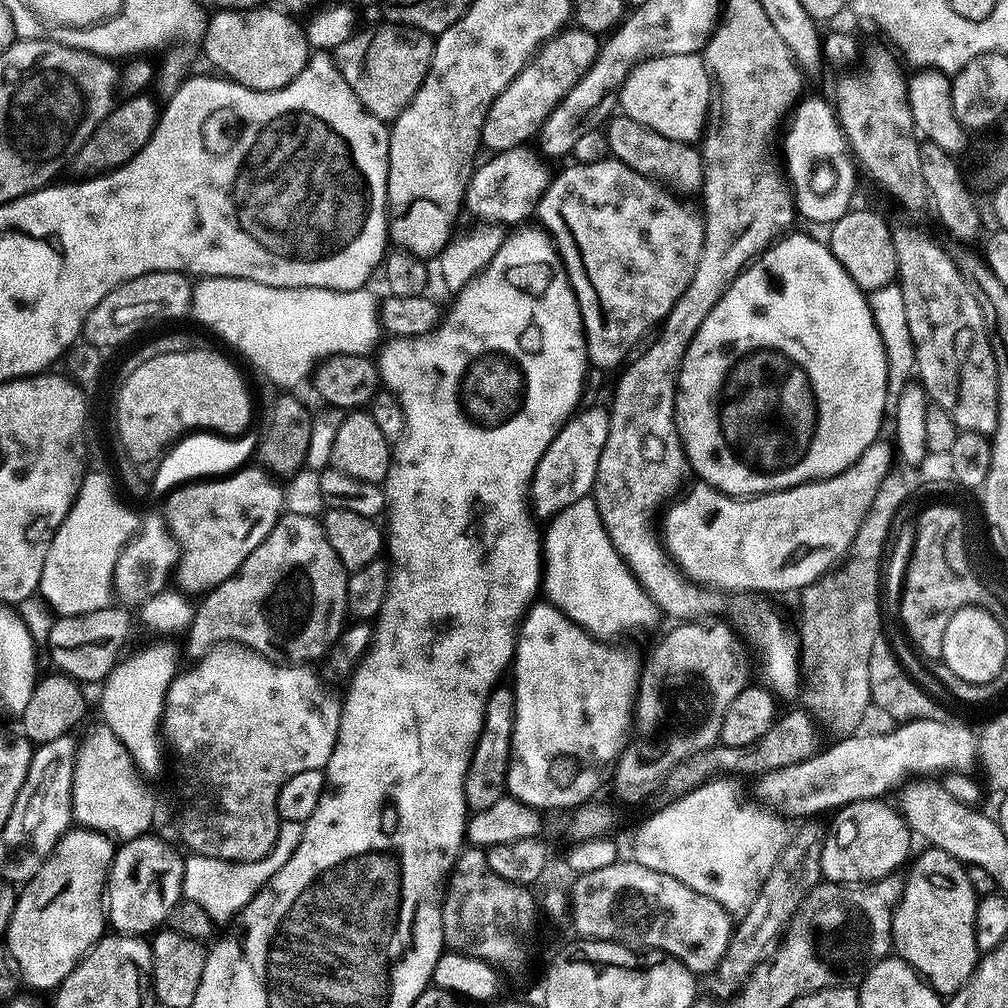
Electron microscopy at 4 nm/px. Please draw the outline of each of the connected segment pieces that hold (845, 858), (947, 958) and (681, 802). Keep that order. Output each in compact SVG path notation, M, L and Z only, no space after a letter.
M883 799L859 800L839 809L831 817L832 825L827 825L822 845L822 866L820 875L830 884L867 884L874 880L881 880L884 876L893 875L896 868L904 859L909 859L908 851L912 848L913 833L907 822L895 807L892 808Z
M925 847L923 851L916 861L911 861L912 869L904 876L904 893L892 916L892 948L899 959L905 960L919 976L924 977L941 997L947 998L968 981L976 968L978 949L974 938L974 914L978 897L970 886L965 865L937 848Z
M713 778L687 792L667 801L665 808L660 808L636 832L636 853L634 859L642 866L650 866L650 870L658 870L662 874L670 874L670 878L678 878L678 882L686 882L690 890L698 890L698 894L706 894L728 911L729 916L739 918L750 910L750 902L762 890L762 882L766 882L768 871L782 854L786 841L790 836L785 817L765 808L751 799L744 800L740 788L732 778Z

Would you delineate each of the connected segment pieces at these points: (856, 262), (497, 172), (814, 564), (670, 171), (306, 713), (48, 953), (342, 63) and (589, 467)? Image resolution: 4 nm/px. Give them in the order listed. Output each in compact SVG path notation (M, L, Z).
M855 208L831 224L829 232L832 233L826 236L826 243L846 274L850 274L850 278L854 278L857 286L867 294L897 279L896 249L893 233L888 233L887 222L868 208Z
M521 146L489 155L489 160L485 164L483 161L470 178L468 190L464 193L463 207L466 212L468 210L470 215L477 216L475 219L480 222L501 226L523 225L527 221L524 219L533 215L536 205L540 203L540 197L550 183L550 171L543 164L545 161L530 149L531 147Z
M883 442L874 443L848 469L836 476L811 480L808 484L799 484L781 492L765 492L763 496L727 496L717 488L696 482L688 493L685 491L677 495L671 501L673 504L669 503L663 509L664 521L658 524L662 547L672 563L693 584L724 594L750 591L795 593L803 590L807 584L823 576L848 551L881 482L889 475L893 452L889 448Z
M616 114L608 128L603 129L603 133L611 159L621 160L626 166L630 166L630 170L642 174L648 180L659 182L676 194L699 193L703 189L704 161L699 147L666 138L623 114Z
M215 644L203 656L195 661L193 668L177 671L164 693L164 719L162 721L162 740L167 751L176 755L176 776L180 779L180 796L184 801L180 804L180 817L176 820L176 832L180 840L189 849L189 853L206 858L218 858L232 862L250 862L270 854L274 846L274 838L278 838L281 818L278 814L278 794L280 787L294 774L302 774L302 770L324 770L330 762L330 754L334 750L334 742L340 733L341 701L336 700L324 689L324 684L311 672L311 667L303 664L276 664L262 654L250 650L241 644Z
M72 826L54 846L53 852L32 880L19 889L6 933L6 947L19 979L32 988L55 990L78 966L85 954L100 941L106 932L106 881L108 868L116 854L117 845L113 837L94 829Z
M384 22L381 28L368 28L365 32L356 30L348 41L342 42L334 50L334 59L336 68L346 82L346 86L356 95L358 102L362 102L365 110L374 114L379 120L391 122L400 117L402 110L410 106L414 94L418 94L432 61L433 47L434 40L429 33Z
M583 408L579 409L580 413L577 411L569 415L557 427L546 450L540 453L538 466L532 470L530 508L537 517L554 517L566 510L566 506L574 506L574 502L589 499L598 474L598 458L602 456L602 446L606 444L609 409Z

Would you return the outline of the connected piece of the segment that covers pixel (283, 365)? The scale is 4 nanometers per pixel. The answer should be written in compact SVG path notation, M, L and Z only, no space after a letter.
M206 276L195 281L194 287L190 292L190 312L200 324L205 324L212 332L217 332L228 344L233 344L262 375L268 380L273 380L280 387L280 390L292 390L295 384L300 384L311 377L315 367L320 361L325 360L327 356L341 356L342 354L354 354L362 356L371 353L371 348L375 349L381 343L382 329L380 327L380 311L378 309L378 296L368 292L367 287L355 288L349 292L339 292L329 288L275 288L274 286L262 286L258 282L249 280L239 280L229 276Z

